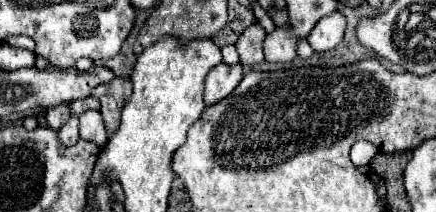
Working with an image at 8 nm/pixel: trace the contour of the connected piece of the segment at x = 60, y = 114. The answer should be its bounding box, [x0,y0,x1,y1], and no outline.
[46,106,70,130]

